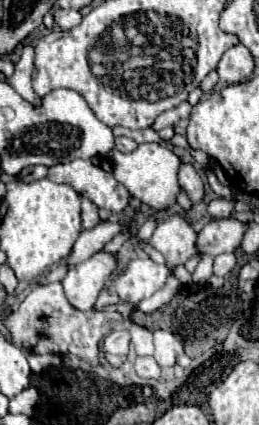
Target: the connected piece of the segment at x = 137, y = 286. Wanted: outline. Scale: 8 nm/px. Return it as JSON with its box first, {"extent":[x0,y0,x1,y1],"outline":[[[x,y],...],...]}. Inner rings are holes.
{"extent":[112,258,170,304],"outline":[[[134,258],[126,264],[124,272],[112,280],[112,288],[122,300],[138,304],[160,290],[168,274],[170,270],[166,266],[154,264],[150,258]]]}

